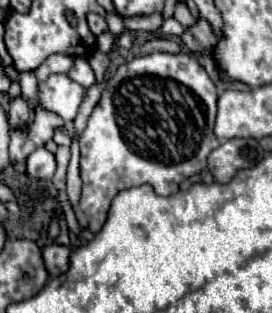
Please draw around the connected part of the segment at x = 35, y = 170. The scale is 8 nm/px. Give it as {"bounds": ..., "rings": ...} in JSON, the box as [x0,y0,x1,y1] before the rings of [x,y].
{"bounds":[27,148,55,182],"rings":[[[37,148],[27,158],[27,176],[45,182],[45,180],[51,180],[53,174],[55,174],[55,156],[45,148]]]}

